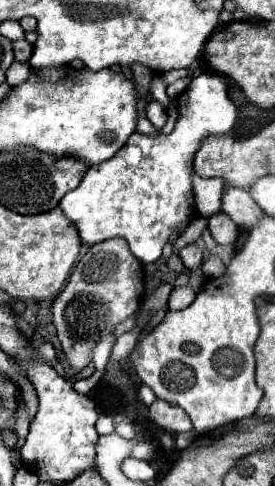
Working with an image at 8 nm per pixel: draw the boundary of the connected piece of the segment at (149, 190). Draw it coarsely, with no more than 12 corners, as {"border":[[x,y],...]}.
{"border":[[197,75],[169,137],[135,131],[59,207],[83,243],[141,263],[193,219],[191,159],[235,125],[227,79]]}

